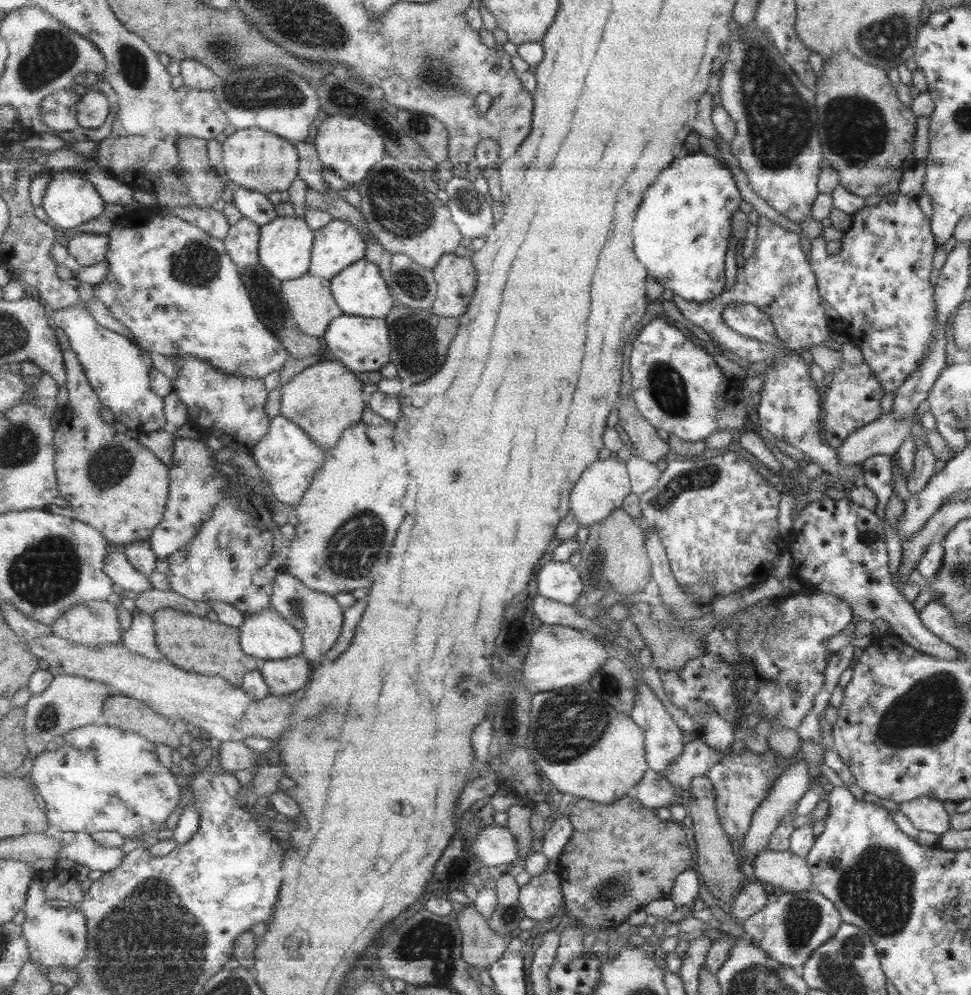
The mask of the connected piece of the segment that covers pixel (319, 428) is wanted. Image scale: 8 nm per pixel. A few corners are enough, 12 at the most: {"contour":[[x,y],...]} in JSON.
{"contour":[[335,357],[281,390],[282,414],[326,450],[362,423],[364,382]]}

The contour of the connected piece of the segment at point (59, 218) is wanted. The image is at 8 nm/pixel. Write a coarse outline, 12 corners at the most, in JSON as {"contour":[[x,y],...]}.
{"contour":[[56,172],[43,208],[64,230],[100,219],[106,199],[86,172]]}

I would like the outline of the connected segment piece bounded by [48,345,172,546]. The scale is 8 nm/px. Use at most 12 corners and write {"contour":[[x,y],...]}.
{"contour":[[70,345],[58,483],[113,545],[164,522],[170,466],[102,418]]}

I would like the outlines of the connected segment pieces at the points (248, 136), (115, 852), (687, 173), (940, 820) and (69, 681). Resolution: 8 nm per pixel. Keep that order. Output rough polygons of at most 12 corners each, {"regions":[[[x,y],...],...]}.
{"regions":[[[254,128],[224,144],[227,177],[272,194],[302,166],[298,147]],[[67,832],[60,859],[107,874],[123,866],[122,847],[98,844],[92,834]],[[678,158],[638,212],[652,276],[724,291],[742,196],[723,160]],[[918,797],[898,808],[919,831],[941,835],[951,815],[940,800]],[[58,675],[26,705],[31,757],[105,725],[109,684]]]}

